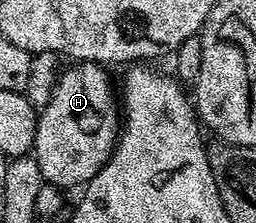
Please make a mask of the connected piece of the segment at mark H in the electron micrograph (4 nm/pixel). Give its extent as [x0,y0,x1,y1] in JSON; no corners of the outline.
[32,62,120,189]

